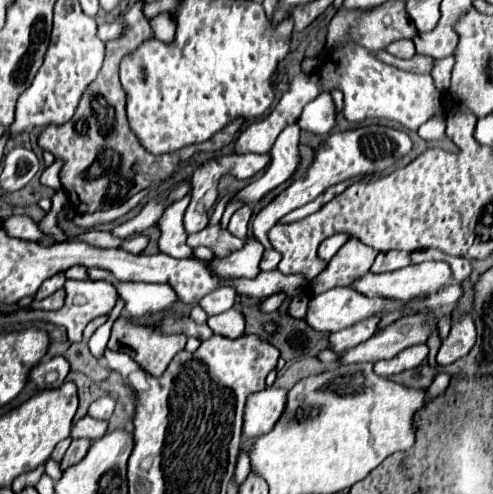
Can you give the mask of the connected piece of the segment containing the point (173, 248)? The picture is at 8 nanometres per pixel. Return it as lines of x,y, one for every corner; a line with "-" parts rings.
189,196
177,200
175,204
165,208
163,216
157,222
157,228
161,232
157,248
159,252
171,258
193,258
193,248
185,244
187,232
183,230
183,212
187,204
189,204

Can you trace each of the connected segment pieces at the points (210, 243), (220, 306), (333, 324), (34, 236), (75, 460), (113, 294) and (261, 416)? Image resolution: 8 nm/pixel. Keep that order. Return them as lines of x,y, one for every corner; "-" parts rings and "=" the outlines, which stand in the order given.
217,224
217,226
207,226
203,234
195,234
195,244
191,244
191,246
193,248
207,246
215,252
217,258
223,258
223,256
229,256
235,250
241,250
245,246
245,240
229,234
227,230
223,230
=
221,286
213,292
209,292
207,296
201,298
201,308
207,314
221,314
227,312
229,308
233,308
237,292
231,286
=
331,288
321,294
313,294
307,306
305,322
315,332
337,332
349,328
375,312
389,312
395,308
393,300
367,298
351,292
351,288
=
9,216
5,220
1,220
1,230
7,232
7,236
11,238
19,238
19,240
41,240
41,242
49,242
45,238
45,234
37,228
37,224
29,218
29,216
=
73,440
65,458
63,458
63,462
61,462
61,470
67,470
73,464
79,464
85,458
89,446
91,446
91,440
=
67,280
65,286
65,306
59,310
59,312
19,312
19,316
7,316
3,318
3,322
33,322
33,320
45,320
45,322
53,322
57,326
65,326
67,328
67,336
69,336
69,342
79,342
81,340
81,334
85,326
97,318
97,316
103,316
103,314
109,314
119,298
117,290
109,284
109,282
93,282
93,280
83,280
83,282
77,282
77,280
=
265,388
247,398
245,406
245,438
259,438
273,430
277,420
281,418
287,404
287,390
283,388

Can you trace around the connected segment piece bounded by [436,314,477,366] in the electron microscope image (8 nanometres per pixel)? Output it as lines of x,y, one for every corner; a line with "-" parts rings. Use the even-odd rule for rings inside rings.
469,314
459,316
457,320
451,322
451,332
449,336
443,340
443,344
436,355
438,365
447,366
453,364
455,360
463,358
475,344
475,324
471,320

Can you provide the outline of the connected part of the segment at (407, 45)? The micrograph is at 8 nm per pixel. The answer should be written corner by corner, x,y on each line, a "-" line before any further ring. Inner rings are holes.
397,40
387,46
387,52
397,58
411,58
411,40

